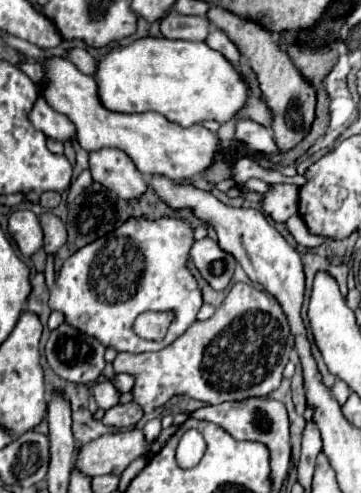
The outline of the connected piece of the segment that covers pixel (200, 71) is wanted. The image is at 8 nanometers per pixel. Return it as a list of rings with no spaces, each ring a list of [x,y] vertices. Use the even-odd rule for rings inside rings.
[[[137,38],[127,46],[111,48],[99,62],[95,70],[97,96],[101,104],[111,112],[159,112],[167,120],[179,126],[193,126],[205,120],[227,122],[245,104],[247,88],[243,78],[237,74],[233,64],[225,60],[219,52],[211,50],[205,42],[187,40],[167,40],[167,38]]]

